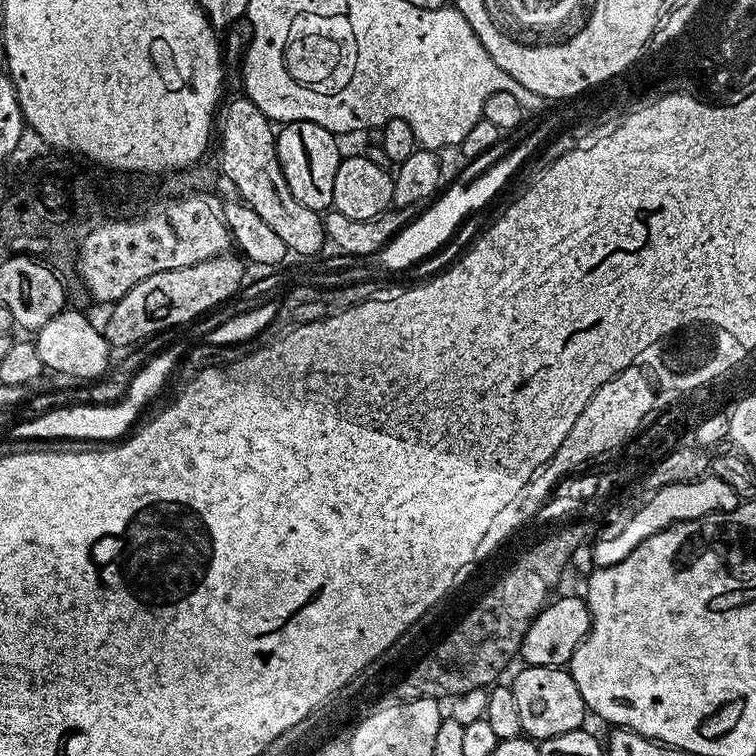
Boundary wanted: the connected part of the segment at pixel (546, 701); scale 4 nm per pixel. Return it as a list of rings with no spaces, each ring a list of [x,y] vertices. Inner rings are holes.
[[[524,666],[521,669],[510,680],[510,686],[514,690],[514,703],[518,706],[518,714],[522,717],[522,733],[525,737],[539,742],[554,738],[558,734],[566,734],[575,728],[585,727],[584,699],[567,667]]]

